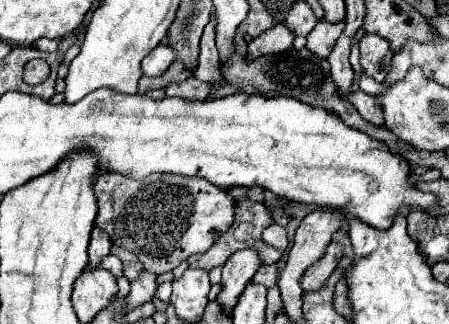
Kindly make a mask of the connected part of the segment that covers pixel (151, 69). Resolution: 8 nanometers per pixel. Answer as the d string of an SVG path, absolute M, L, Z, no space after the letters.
M159 44L153 52L149 52L145 56L145 60L141 62L141 68L143 68L143 74L145 76L161 76L173 62L173 50L169 50L169 46L165 44Z

